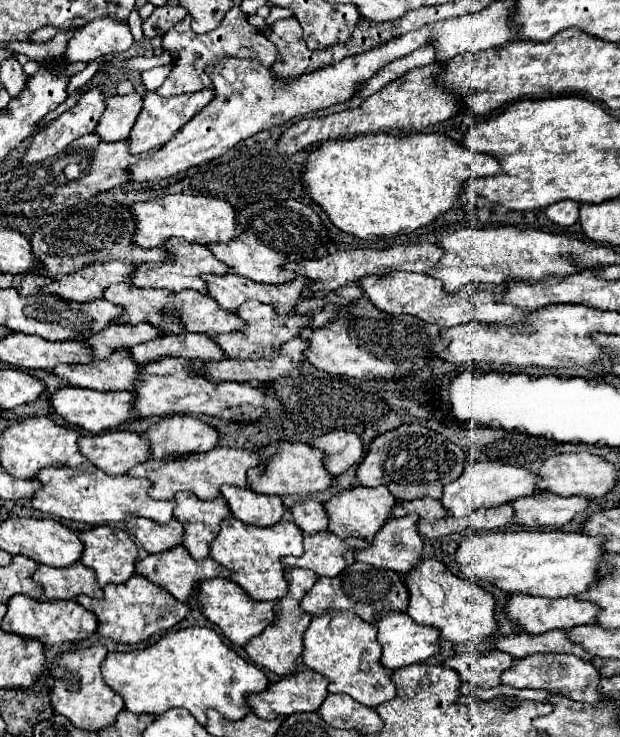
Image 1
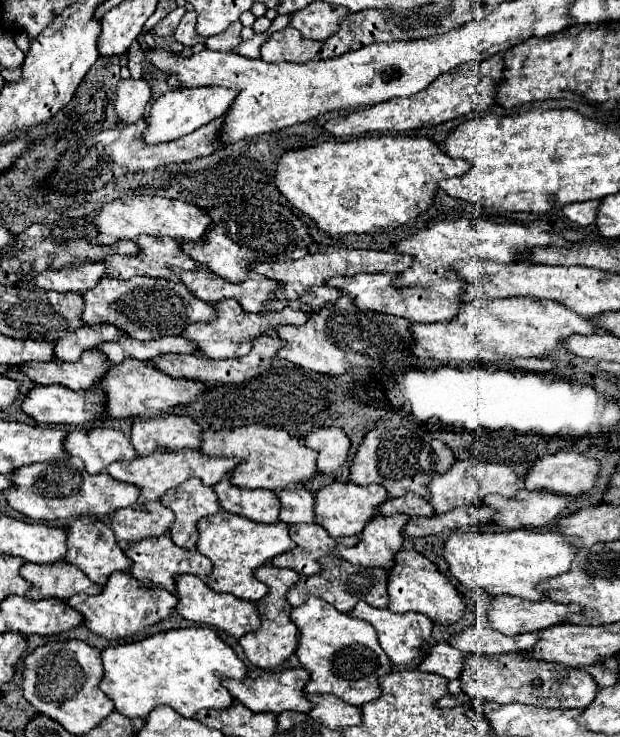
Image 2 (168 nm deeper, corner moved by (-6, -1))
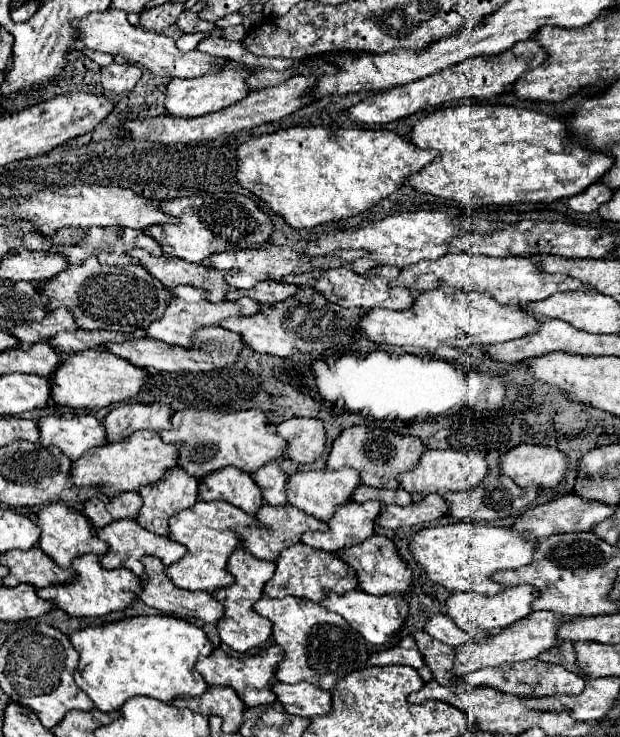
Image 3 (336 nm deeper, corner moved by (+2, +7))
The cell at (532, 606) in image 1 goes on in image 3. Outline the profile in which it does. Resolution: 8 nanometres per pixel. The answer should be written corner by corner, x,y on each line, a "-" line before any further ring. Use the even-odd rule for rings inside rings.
513,586
505,588
503,592
495,596
483,596
475,592
453,592
445,600
447,616
465,632
473,632
477,628
483,630
493,630
493,628
505,628
521,618
525,618
531,612
531,602
537,598
537,590
533,586

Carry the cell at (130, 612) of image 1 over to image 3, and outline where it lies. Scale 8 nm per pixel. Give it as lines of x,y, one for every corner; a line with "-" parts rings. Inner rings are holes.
95,554
79,556
79,560
75,560
75,564
73,564
73,570
77,574
77,578
73,582
37,588
37,594
41,598
53,602
53,606
61,608
69,616
77,616
77,618
81,618
81,616
105,616
109,612
123,610
137,598
137,594
143,588
141,580
133,572
127,572
125,568
107,570
99,564
99,558

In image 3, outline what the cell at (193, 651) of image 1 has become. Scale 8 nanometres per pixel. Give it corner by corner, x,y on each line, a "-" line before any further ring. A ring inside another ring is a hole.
131,616
71,632
69,640
79,652
75,684
89,694
97,710
119,710
121,704
133,696
173,702
177,696
199,696
207,690
203,676
195,670
195,660
209,656
213,644
201,628
181,618

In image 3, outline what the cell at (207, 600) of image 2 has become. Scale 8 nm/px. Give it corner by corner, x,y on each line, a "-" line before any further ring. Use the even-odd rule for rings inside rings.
145,556
143,566
145,566
145,574
141,576
143,592
139,592
139,600
143,604
157,608
163,614
171,614
177,618
199,618
203,622
217,622
223,616
223,606
215,598
211,598
209,592
191,592
173,586
171,580
165,576
165,564
159,558

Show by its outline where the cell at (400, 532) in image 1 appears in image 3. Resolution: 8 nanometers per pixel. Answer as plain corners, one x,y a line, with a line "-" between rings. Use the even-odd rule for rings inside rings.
347,502
335,510
331,522
327,522
327,532
305,532
301,536
303,544
309,544
317,550
337,552
353,544
361,544
373,534
373,520
379,516
379,502

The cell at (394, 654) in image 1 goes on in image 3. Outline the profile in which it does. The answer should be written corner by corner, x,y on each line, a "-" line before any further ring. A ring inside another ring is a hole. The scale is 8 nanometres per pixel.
351,590
351,592
345,592
343,596
335,594
335,592
327,592
327,596
319,602
321,606
329,608
331,612
343,616
351,628
355,628
367,642
375,644
375,646
385,646
393,634
397,634
407,618
407,600
399,594
383,594
383,596
371,596
367,592
361,592
361,590

